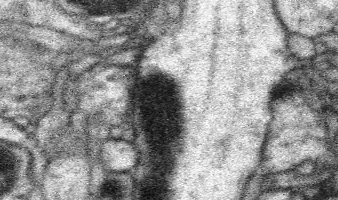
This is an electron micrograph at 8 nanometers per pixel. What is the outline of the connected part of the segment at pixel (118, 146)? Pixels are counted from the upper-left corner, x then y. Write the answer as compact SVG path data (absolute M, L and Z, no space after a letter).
M106 139L99 154L101 165L109 172L132 172L138 162L138 153L131 142Z

